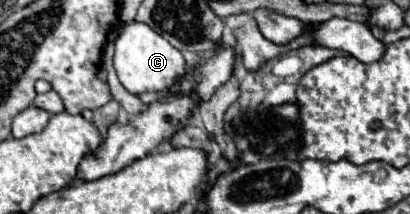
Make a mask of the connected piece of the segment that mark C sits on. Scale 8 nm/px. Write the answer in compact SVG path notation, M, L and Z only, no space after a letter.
M133 20L121 26L121 34L115 42L115 70L121 84L133 94L167 90L185 74L185 58L161 34L155 34L147 24Z

